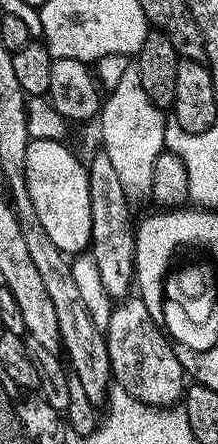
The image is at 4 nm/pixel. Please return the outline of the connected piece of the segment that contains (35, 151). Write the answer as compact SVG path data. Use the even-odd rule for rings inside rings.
M30 140L26 155L25 186L31 195L31 203L39 222L45 221L43 228L49 229L47 234L53 243L65 245L62 252L66 255L73 255L73 225L81 221L81 217L77 217L77 209L73 209L73 193L85 193L88 182L86 166L68 144ZM65 181L69 181L69 201L65 201Z

